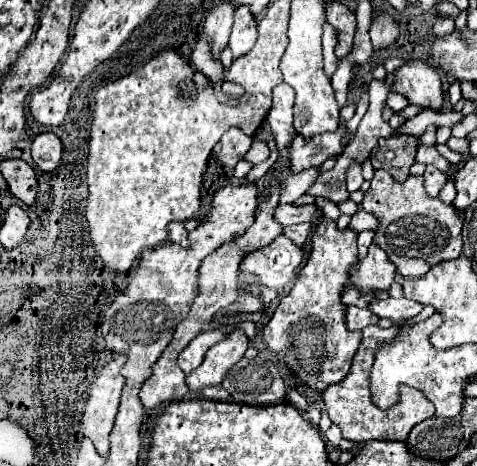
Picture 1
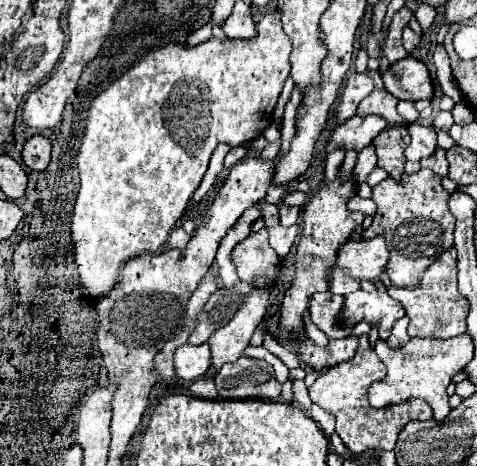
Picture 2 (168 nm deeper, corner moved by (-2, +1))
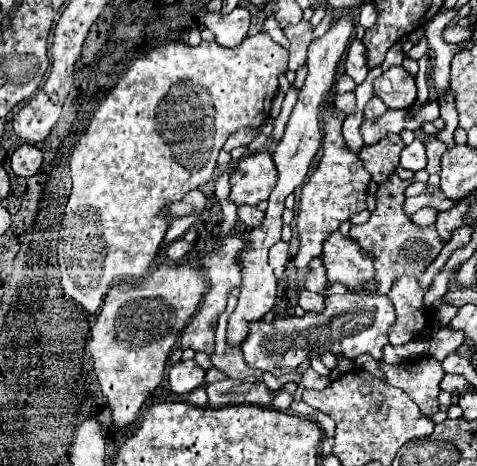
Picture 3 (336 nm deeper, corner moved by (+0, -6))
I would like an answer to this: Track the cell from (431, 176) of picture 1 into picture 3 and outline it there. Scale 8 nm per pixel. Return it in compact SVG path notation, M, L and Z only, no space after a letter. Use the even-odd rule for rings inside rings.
M432 137L432 139L428 139L428 141L424 143L424 147L426 147L426 153L428 153L426 171L428 171L430 175L432 175L432 173L438 173L438 171L440 171L440 157L444 155L446 145L444 145L440 139Z

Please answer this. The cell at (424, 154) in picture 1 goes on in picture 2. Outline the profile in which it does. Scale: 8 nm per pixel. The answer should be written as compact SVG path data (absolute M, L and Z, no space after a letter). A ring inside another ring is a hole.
M410 124L408 126L410 132L410 146L406 148L406 160L418 162L422 158L428 158L436 152L436 132L428 126L420 126L420 124Z

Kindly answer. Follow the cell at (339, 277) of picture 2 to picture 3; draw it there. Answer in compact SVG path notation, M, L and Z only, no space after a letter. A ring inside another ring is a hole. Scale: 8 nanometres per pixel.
M312 259L310 265L308 265L308 275L306 275L306 281L304 281L304 289L308 291L314 291L314 293L324 293L326 285L328 285L328 279L324 275L324 265L322 265L322 259Z

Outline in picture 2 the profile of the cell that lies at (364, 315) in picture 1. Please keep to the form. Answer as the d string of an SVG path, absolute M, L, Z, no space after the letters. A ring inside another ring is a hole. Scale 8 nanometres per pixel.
M318 292L310 300L310 318L328 338L346 338L352 334L354 326L340 320L344 312L344 298L332 292Z

